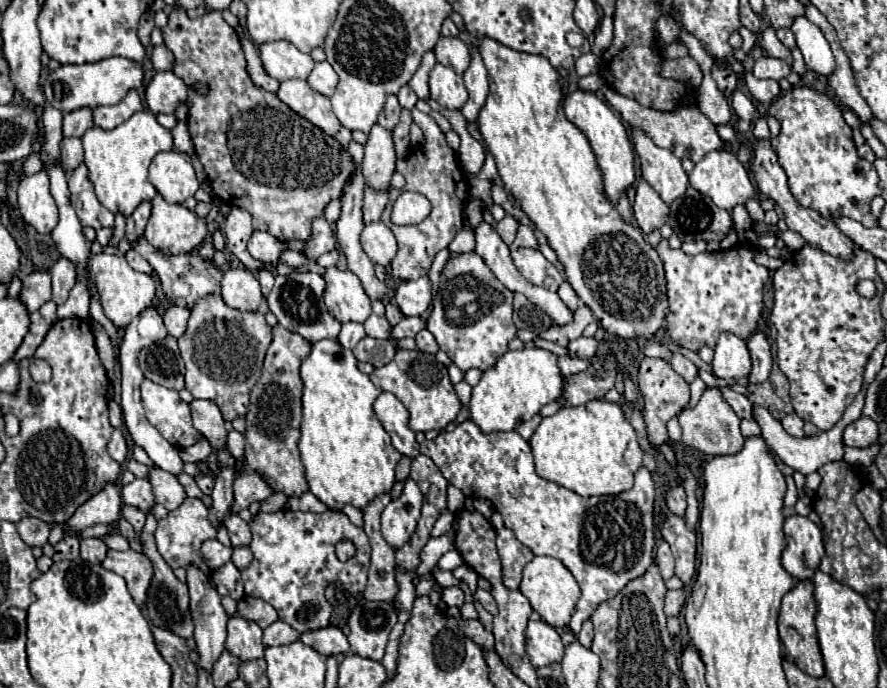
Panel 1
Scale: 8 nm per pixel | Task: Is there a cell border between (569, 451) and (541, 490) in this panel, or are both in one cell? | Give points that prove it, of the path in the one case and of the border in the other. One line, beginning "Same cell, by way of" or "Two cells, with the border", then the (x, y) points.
Two cells, with the border (533, 455), (535, 471), (539, 477), (557, 483), (557, 485), (561, 485), (561, 487), (574, 492)

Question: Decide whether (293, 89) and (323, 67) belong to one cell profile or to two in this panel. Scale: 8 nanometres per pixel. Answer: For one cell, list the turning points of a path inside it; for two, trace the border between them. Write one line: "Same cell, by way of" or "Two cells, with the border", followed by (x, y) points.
Two cells, with the border (307, 80), (307, 83), (309, 83), (309, 85), (315, 91), (317, 91), (317, 93), (321, 93), (321, 95), (326, 95), (330, 98)

